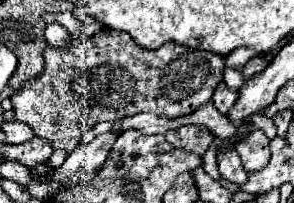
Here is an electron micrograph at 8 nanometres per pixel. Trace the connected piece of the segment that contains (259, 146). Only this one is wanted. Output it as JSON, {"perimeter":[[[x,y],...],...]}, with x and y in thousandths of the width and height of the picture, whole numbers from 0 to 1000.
{"perimeter":[[[850,640],[830,670],[810,670],[796,700],[837,847],[891,837],[918,788],[918,690],[898,670],[891,640]]]}

